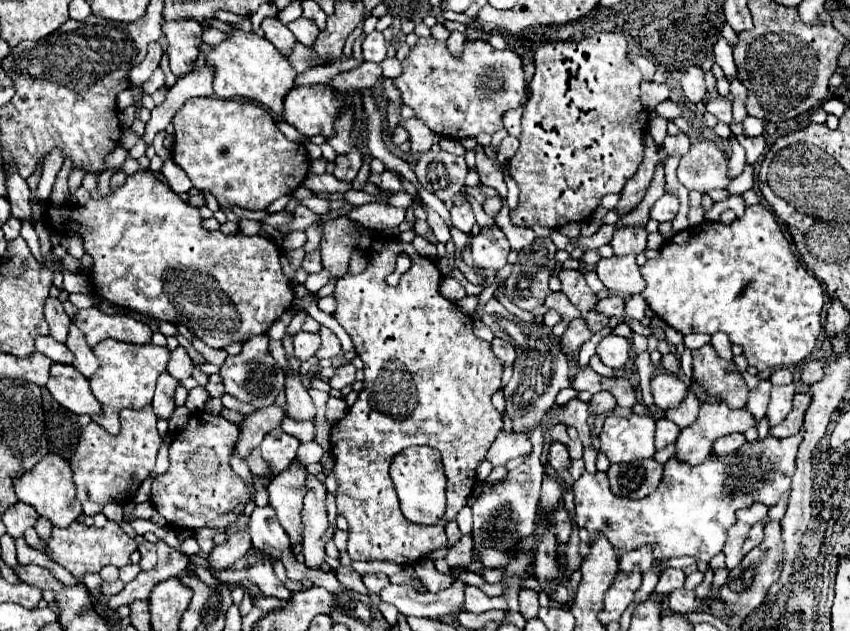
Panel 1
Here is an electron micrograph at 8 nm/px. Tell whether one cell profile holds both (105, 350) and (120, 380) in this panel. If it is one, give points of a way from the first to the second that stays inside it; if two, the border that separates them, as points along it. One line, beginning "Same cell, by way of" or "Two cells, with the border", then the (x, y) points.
Same cell, by way of (125, 368)

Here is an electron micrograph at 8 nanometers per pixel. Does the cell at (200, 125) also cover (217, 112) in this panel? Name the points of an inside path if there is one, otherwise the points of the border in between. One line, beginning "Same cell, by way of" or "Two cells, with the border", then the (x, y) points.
Same cell, by way of (207, 114)

